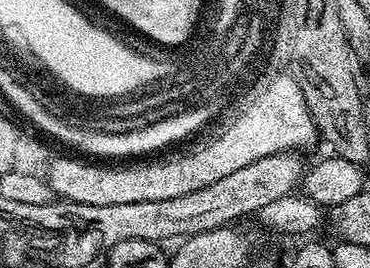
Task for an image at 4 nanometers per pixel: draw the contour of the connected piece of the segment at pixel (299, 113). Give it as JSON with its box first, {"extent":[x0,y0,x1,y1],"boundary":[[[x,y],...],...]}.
{"extent":[48,76,319,206],"boundary":[[[274,76],[258,95],[250,102],[250,107],[223,132],[219,138],[211,140],[207,146],[194,150],[191,154],[182,154],[179,158],[162,158],[150,156],[145,160],[130,160],[125,164],[102,164],[106,166],[85,166],[74,158],[58,158],[50,166],[48,181],[55,195],[67,202],[92,204],[93,206],[111,206],[112,204],[140,204],[140,200],[172,200],[176,196],[184,196],[188,192],[196,192],[196,188],[208,188],[208,184],[216,184],[223,176],[237,172],[252,164],[252,160],[264,160],[264,156],[276,156],[287,152],[302,152],[305,146],[319,141],[318,129],[314,127],[312,116],[304,104],[304,96],[300,92],[298,82],[292,76]]]}

